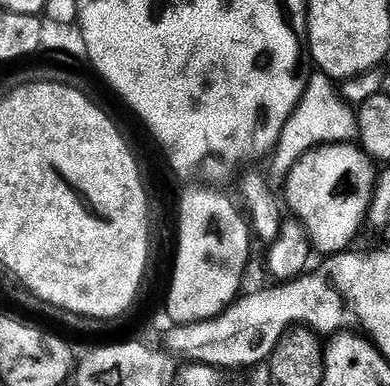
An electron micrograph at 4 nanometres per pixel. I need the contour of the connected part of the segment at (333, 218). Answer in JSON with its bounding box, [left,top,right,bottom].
[282,143,374,254]

